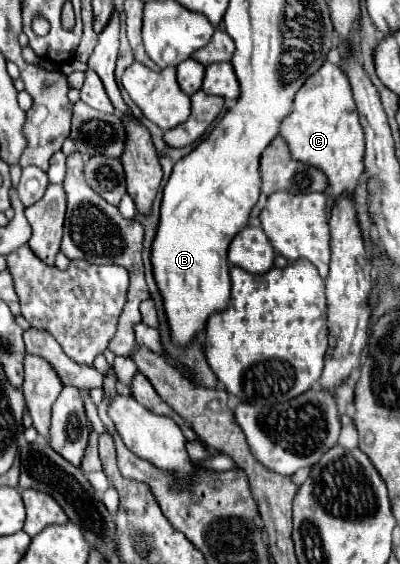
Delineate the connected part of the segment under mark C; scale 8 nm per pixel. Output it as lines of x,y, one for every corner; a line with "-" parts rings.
326,62
316,74
312,74
304,86
298,90
296,98
294,98
294,106
292,112
282,120
280,126
280,136
286,140
292,156
300,162
306,164
314,164
316,168
320,168
330,182
330,198
328,198
328,206
332,206
334,198
338,198
344,190
348,190
352,194
356,180
362,174
364,168
364,132
362,126
358,122
358,110
354,108
354,98
350,96
350,80
346,80
346,74
342,72
340,66

